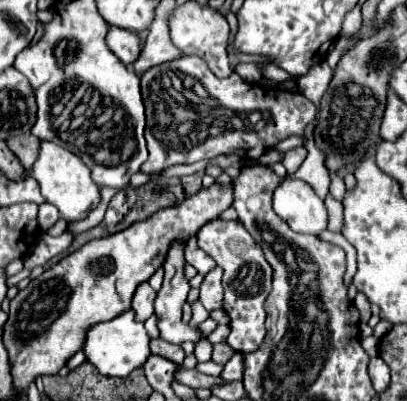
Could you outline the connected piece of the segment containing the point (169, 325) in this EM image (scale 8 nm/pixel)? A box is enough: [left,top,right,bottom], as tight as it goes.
[154,240,190,344]

